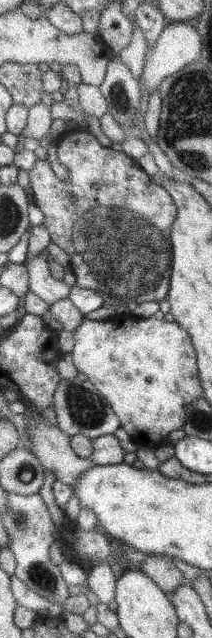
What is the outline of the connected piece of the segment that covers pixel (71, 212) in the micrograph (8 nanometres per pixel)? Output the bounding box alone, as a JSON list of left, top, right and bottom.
[28,131,177,304]

